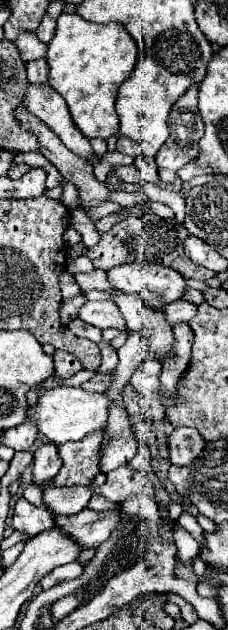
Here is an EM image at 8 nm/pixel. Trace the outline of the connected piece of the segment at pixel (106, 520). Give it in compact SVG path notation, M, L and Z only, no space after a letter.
M84 509L76 515L60 515L52 513L54 517L54 527L58 527L66 537L74 539L82 549L92 549L98 547L102 541L108 539L110 531L118 525L120 519L120 509L96 513L90 509Z

